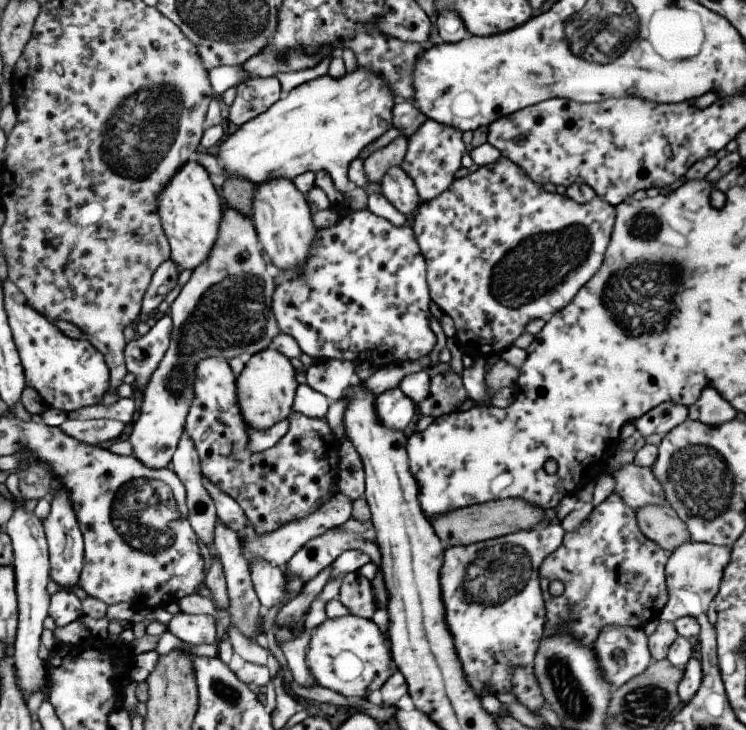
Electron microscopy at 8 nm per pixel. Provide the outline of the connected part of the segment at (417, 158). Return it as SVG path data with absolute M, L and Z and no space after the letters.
M426 119L426 122L411 137L408 137L407 153L400 165L415 182L422 202L428 202L442 194L453 183L454 173L461 167L460 160L469 150L462 141L462 133L460 129L453 126Z

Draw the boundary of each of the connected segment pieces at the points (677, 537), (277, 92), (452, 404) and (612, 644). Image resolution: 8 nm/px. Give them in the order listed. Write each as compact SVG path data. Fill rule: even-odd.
M646 505L635 513L640 530L668 553L691 540L686 523L672 507Z
M274 77L246 79L237 84L233 104L229 106L229 121L242 126L268 110L282 97L280 81Z
M453 370L437 374L429 379L429 393L417 404L419 418L430 421L442 415L458 411L469 399L462 377Z
M610 625L602 629L601 633L592 642L593 653L601 667L602 674L606 674L606 680L614 688L620 688L622 684L626 684L631 678L642 674L653 661L647 638L642 629Z

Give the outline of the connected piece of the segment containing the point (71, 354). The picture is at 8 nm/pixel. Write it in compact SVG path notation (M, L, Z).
M10 279L3 280L3 303L7 314L7 321L18 349L21 365L25 374L26 386L33 388L42 397L47 408L58 409L69 413L76 412L80 408L101 404L104 393L108 390L110 373L104 360L103 354L94 348L86 338L68 338L52 321L43 314L34 310L30 305L16 302L16 295L19 288Z

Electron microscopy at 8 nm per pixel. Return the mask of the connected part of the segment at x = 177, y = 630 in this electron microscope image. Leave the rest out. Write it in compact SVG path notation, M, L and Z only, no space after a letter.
M179 612L166 627L168 632L188 644L214 644L216 638L216 620L210 615Z

